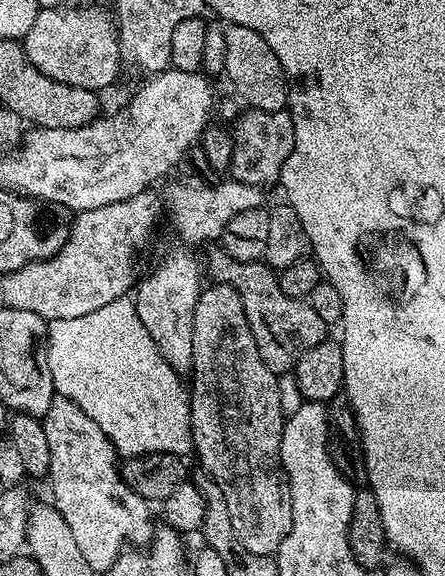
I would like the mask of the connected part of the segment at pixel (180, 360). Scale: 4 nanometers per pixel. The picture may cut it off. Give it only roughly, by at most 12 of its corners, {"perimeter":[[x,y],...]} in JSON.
{"perimeter":[[174,249],[135,285],[138,318],[173,370],[194,358],[202,283]]}

